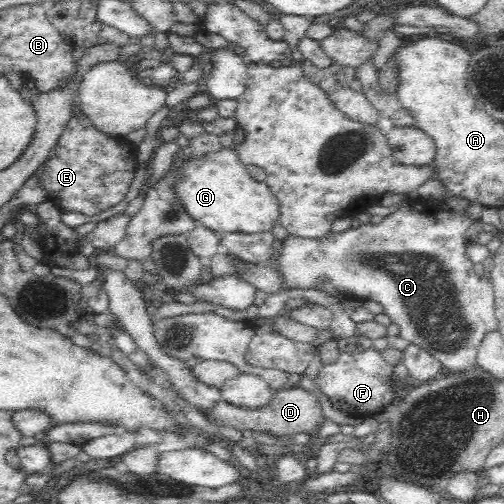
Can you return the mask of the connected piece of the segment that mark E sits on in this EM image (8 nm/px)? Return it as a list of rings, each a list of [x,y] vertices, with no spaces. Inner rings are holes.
[[[76,114],[70,118],[38,175],[47,200],[62,213],[75,212],[88,217],[122,202],[137,171],[137,162],[134,152],[130,154],[116,139],[96,131],[88,119]]]

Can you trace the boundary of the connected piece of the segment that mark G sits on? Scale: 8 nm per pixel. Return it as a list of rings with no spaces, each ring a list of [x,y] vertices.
[[[240,127],[233,130],[232,146],[220,146],[214,152],[194,156],[174,166],[174,195],[180,199],[181,207],[196,224],[220,234],[224,232],[262,232],[271,230],[278,221],[279,207],[276,197],[265,181],[252,179],[247,167],[238,157],[237,148],[245,140]]]

